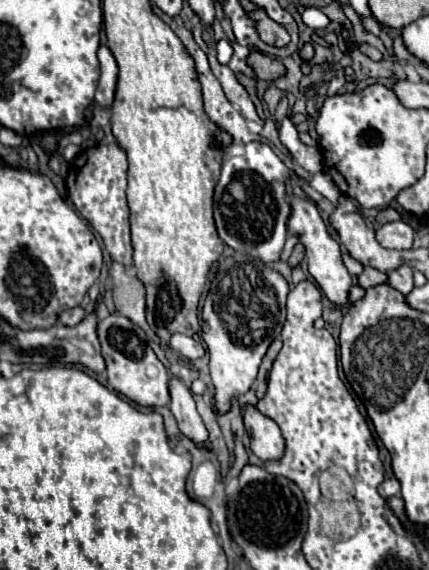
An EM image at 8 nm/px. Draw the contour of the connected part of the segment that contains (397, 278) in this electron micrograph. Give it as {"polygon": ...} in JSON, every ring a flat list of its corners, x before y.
{"polygon":[[407,265,391,271,391,273,389,273,389,285,391,285,393,289,401,291,403,295,407,295,407,293,413,289,413,271,411,271]]}

